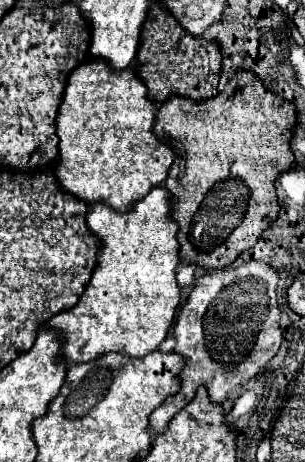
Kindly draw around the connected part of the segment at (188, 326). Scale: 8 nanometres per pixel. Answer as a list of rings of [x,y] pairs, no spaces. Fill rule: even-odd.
[[[259,260],[235,268],[209,270],[209,274],[197,278],[173,328],[173,352],[181,354],[185,360],[185,368],[179,372],[181,388],[149,416],[151,438],[165,432],[169,420],[193,400],[199,386],[205,386],[209,398],[215,404],[221,404],[235,386],[257,376],[259,370],[277,354],[283,342],[275,294],[277,280],[277,274]]]

